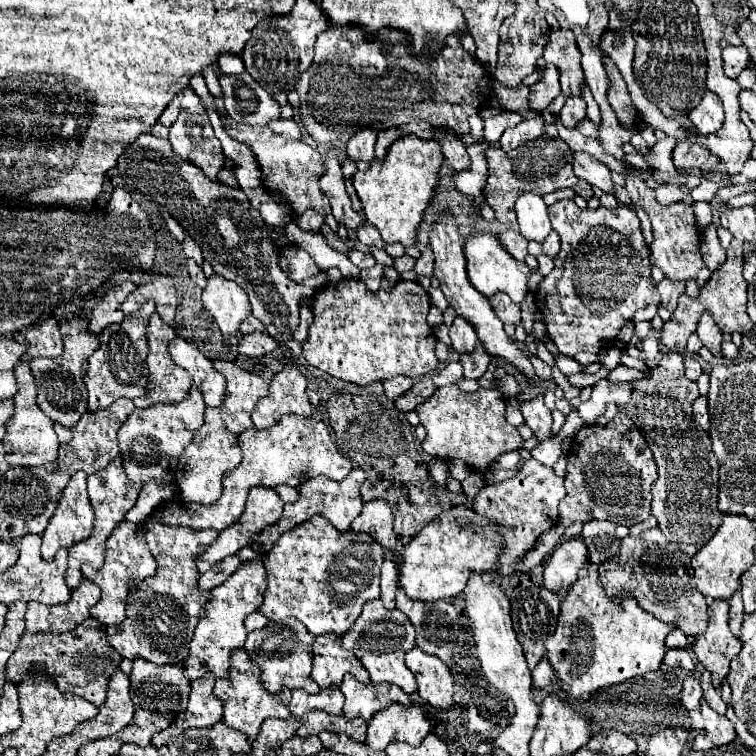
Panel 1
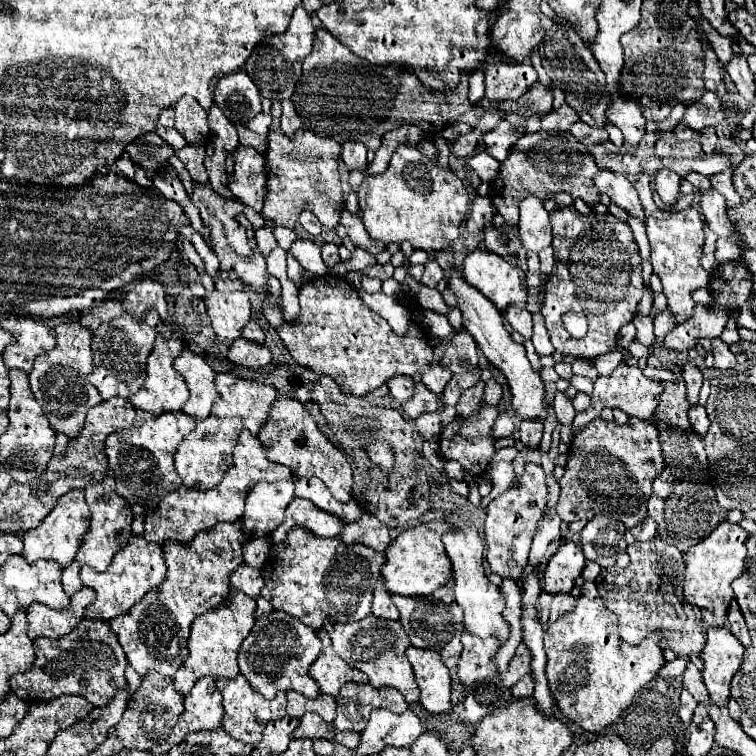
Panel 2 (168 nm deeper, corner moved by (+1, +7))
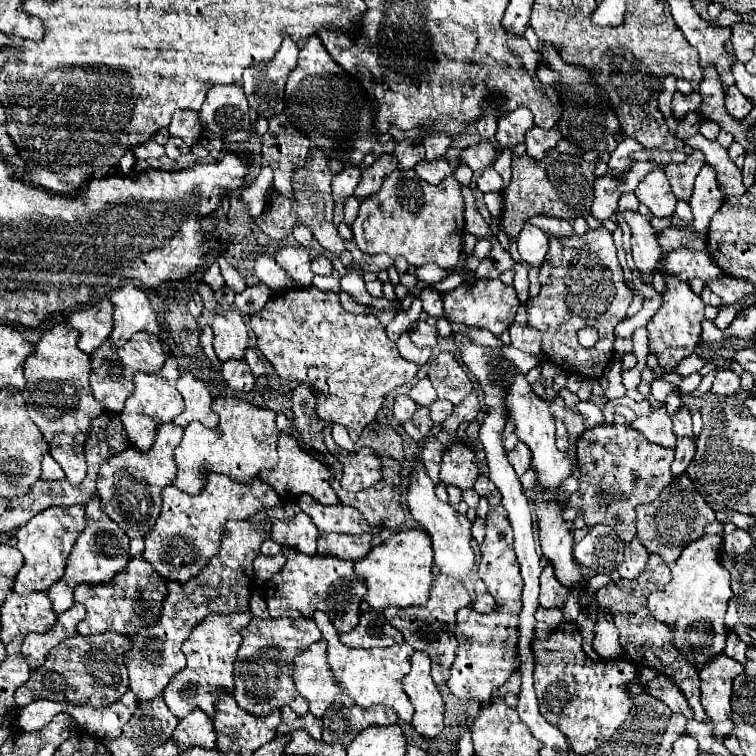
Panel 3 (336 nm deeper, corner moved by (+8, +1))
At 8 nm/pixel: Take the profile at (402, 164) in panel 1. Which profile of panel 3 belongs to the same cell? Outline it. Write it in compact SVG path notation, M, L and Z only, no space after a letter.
M413 171L391 173L381 191L363 199L359 215L353 223L353 239L363 253L377 255L387 253L391 257L405 257L409 265L421 267L425 263L437 263L443 269L457 265L463 245L463 209L465 201L461 185L453 177L439 185L429 185Z

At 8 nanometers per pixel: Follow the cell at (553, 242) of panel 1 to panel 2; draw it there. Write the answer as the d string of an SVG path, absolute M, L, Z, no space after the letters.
M552 247L542 249L542 253L538 253L538 257L540 257L540 263L542 263L542 281L544 281L550 275L552 265L554 265L554 251L552 251Z

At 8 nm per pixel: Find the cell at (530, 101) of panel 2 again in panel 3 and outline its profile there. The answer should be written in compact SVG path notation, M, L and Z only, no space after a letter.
M515 109L499 117L499 127L495 133L499 149L515 149L519 143L525 141L527 129L533 127L533 115L529 109Z

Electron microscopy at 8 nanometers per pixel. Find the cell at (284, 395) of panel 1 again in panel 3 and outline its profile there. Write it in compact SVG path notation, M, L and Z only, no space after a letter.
M281 433L279 441L277 441L277 451L279 451L277 469L273 469L271 473L263 473L261 479L275 489L275 493L279 495L281 501L295 501L299 495L311 495L315 501L319 501L323 505L335 505L335 503L339 503L335 491L329 485L329 477L331 477L329 469L321 461L317 461L311 453L303 451L297 445L295 437L287 435L287 433Z

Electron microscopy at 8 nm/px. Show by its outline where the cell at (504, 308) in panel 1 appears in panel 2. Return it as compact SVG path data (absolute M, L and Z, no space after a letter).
M510 305L510 309L506 309L506 319L514 327L514 331L524 335L524 339L532 337L532 317L528 309L518 309L516 305Z

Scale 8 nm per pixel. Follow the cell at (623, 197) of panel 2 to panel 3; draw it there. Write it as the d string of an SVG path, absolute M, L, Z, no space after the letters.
M627 211L621 215L627 219L631 227L631 253L639 277L645 285L651 287L653 273L659 269L659 259L661 259L661 247L657 243L655 231L641 213Z

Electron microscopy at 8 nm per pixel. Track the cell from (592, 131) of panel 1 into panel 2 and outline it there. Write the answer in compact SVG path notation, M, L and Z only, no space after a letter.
M576 121L576 123L570 127L570 133L588 147L598 143L604 143L609 139L608 133L603 128L588 125L588 123L584 123L584 121Z

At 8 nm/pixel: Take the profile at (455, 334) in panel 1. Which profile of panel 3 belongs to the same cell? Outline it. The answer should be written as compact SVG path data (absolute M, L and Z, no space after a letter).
M439 353L433 359L427 377L437 391L437 399L447 399L453 405L459 405L459 401L473 389L469 375L457 363L457 357L453 353Z

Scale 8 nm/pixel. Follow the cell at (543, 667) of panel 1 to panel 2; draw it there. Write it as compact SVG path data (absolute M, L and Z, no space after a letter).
M524 675L514 687L512 687L512 693L518 695L518 697L530 697L534 691L534 679L530 675Z

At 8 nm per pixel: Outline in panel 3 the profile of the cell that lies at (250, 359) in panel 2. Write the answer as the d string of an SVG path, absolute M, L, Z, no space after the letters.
M227 361L223 363L221 375L225 383L235 391L251 391L255 385L255 377L251 375L251 369L245 361Z

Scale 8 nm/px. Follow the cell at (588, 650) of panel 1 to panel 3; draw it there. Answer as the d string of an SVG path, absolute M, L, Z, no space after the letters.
M563 625L561 629L557 629L551 639L547 643L533 643L535 647L535 693L539 699L539 711L541 715L547 719L547 723L555 725L569 741L571 751L575 755L589 755L593 753L599 745L603 745L605 741L611 739L611 735L623 725L623 721L627 719L633 703L629 699L627 693L627 685L637 681L637 669L633 663L627 663L623 659L619 661L593 661L583 653L581 647L581 635L577 629L571 627L569 633L563 633Z

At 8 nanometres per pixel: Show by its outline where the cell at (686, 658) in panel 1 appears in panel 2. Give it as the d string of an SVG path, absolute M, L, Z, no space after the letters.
M676 657L674 661L666 663L666 665L658 671L658 675L660 675L660 677L682 677L688 661L690 661L688 657Z

